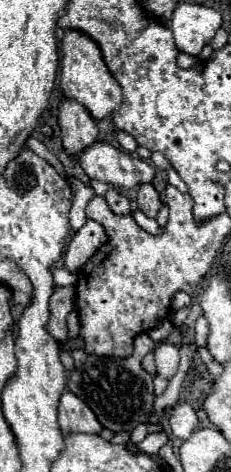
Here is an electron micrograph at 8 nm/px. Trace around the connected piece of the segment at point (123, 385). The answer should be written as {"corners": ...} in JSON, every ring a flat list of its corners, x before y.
{"corners":[[139,333,133,341,133,353,129,357,95,357,91,355,91,367,75,367,79,379,69,379,69,389,83,399,89,409,95,413,99,423,113,431,133,431,137,425,149,423,149,415,153,413,153,373,147,373,141,365,143,357,155,349,155,343]]}

